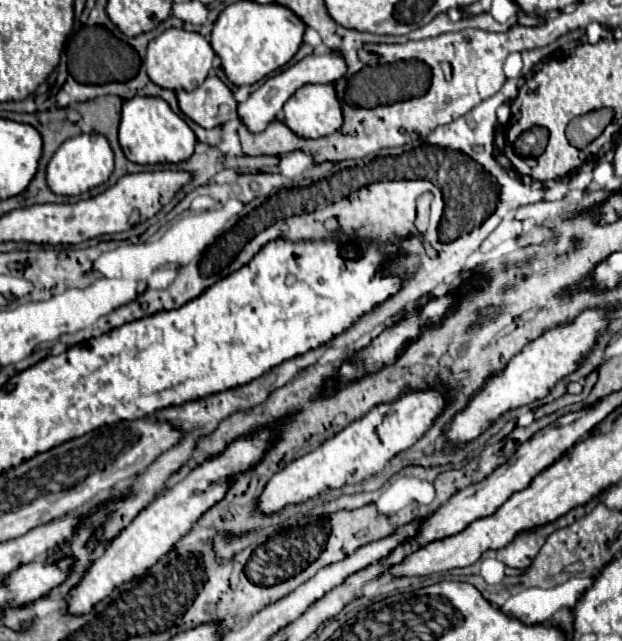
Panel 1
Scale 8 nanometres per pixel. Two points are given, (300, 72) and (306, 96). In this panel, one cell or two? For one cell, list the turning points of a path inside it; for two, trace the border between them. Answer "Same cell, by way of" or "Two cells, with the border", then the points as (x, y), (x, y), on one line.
Two cells, with the border (282, 112), (285, 103), (287, 103), (287, 101), (295, 94), (295, 91), (298, 91), (301, 87), (310, 84), (333, 84)

